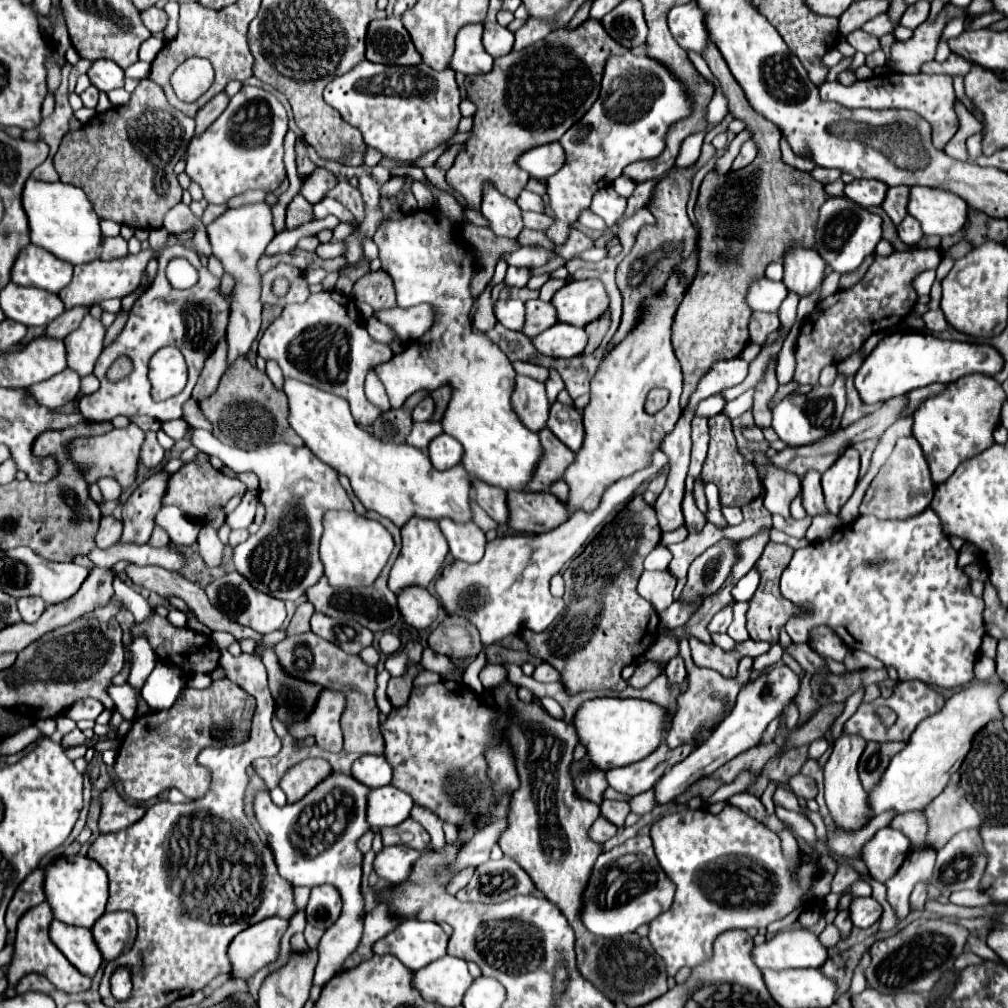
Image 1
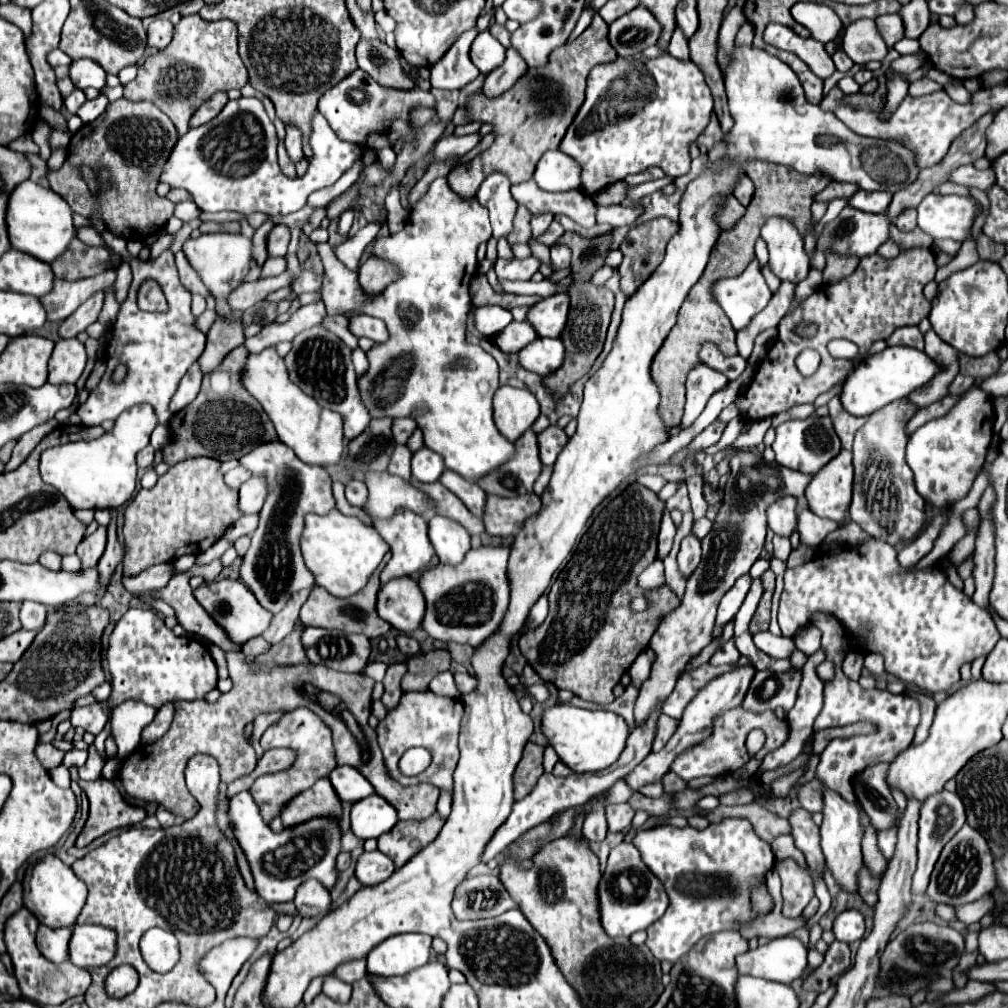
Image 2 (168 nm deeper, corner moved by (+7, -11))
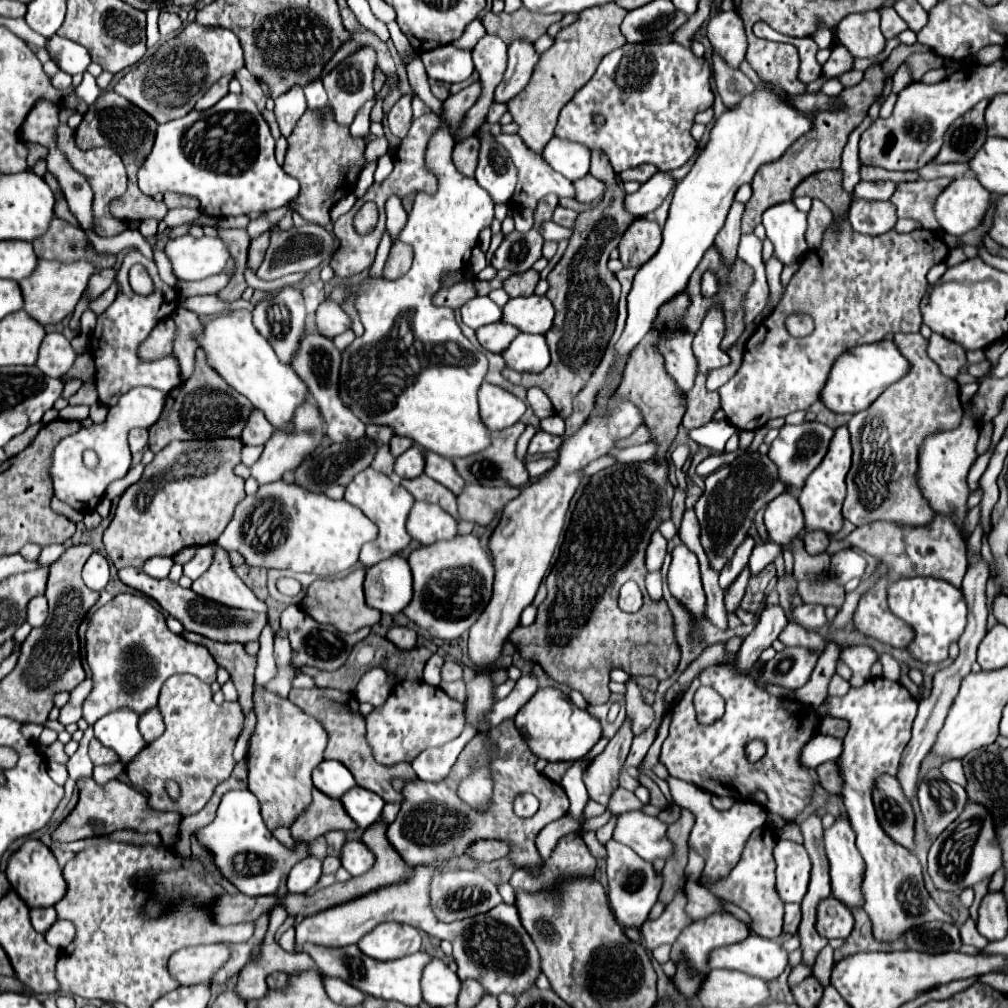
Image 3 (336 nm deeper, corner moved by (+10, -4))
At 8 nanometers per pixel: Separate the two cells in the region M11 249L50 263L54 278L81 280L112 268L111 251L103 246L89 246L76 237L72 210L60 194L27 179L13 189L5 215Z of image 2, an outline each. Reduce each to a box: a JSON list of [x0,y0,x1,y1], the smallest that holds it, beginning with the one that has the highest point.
[[5,179,76,263],[50,237,112,280]]

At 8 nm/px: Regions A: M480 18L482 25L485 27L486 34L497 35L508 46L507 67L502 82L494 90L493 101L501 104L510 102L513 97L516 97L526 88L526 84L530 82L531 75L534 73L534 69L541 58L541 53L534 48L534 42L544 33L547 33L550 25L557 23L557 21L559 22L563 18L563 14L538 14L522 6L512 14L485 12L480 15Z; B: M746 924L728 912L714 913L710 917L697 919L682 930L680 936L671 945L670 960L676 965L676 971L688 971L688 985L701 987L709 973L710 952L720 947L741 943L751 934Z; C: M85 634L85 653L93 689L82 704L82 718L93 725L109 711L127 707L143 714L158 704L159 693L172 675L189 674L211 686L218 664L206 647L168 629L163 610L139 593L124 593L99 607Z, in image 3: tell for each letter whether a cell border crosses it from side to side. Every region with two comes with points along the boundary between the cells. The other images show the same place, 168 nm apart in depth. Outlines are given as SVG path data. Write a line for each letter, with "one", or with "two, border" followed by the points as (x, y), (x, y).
A: two, border (533, 42), (519, 37), (507, 44)
B: one
C: one

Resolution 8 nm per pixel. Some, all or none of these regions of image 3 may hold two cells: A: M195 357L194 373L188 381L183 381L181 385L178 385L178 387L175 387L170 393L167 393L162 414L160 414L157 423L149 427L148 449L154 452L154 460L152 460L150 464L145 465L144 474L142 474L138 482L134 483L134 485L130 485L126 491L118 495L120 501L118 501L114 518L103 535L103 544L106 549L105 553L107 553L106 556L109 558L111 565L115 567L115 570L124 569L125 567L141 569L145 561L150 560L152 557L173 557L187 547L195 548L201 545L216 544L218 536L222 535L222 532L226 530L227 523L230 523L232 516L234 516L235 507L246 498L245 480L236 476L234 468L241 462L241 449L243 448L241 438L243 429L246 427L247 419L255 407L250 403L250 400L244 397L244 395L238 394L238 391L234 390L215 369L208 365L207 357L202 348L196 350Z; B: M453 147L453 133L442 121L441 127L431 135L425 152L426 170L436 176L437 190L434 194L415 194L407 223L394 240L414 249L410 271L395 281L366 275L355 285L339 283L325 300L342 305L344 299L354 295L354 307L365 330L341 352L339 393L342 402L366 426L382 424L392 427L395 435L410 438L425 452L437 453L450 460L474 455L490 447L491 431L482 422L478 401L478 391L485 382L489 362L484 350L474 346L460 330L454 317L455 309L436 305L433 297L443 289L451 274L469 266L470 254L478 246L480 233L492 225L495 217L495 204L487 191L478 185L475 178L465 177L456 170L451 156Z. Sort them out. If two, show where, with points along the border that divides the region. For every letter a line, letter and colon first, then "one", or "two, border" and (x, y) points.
A: two, border (240, 440), (223, 437), (172, 440), (154, 453)
B: one

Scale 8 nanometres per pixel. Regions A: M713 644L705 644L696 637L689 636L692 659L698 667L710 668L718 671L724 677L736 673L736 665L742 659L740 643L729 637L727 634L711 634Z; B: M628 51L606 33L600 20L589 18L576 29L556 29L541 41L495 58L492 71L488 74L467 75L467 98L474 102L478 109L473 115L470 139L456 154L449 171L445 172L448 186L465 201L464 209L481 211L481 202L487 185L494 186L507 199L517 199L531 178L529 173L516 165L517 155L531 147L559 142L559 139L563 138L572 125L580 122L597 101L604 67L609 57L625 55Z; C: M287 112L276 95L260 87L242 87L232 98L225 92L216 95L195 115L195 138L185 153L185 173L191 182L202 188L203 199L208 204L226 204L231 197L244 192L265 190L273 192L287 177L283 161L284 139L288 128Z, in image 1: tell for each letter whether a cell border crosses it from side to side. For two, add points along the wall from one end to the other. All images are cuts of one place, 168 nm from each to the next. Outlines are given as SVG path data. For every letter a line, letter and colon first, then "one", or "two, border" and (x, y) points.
A: two, border (713, 644), (727, 651), (736, 644)
B: one
C: two, border (229, 98), (222, 112), (199, 135), (195, 136)

